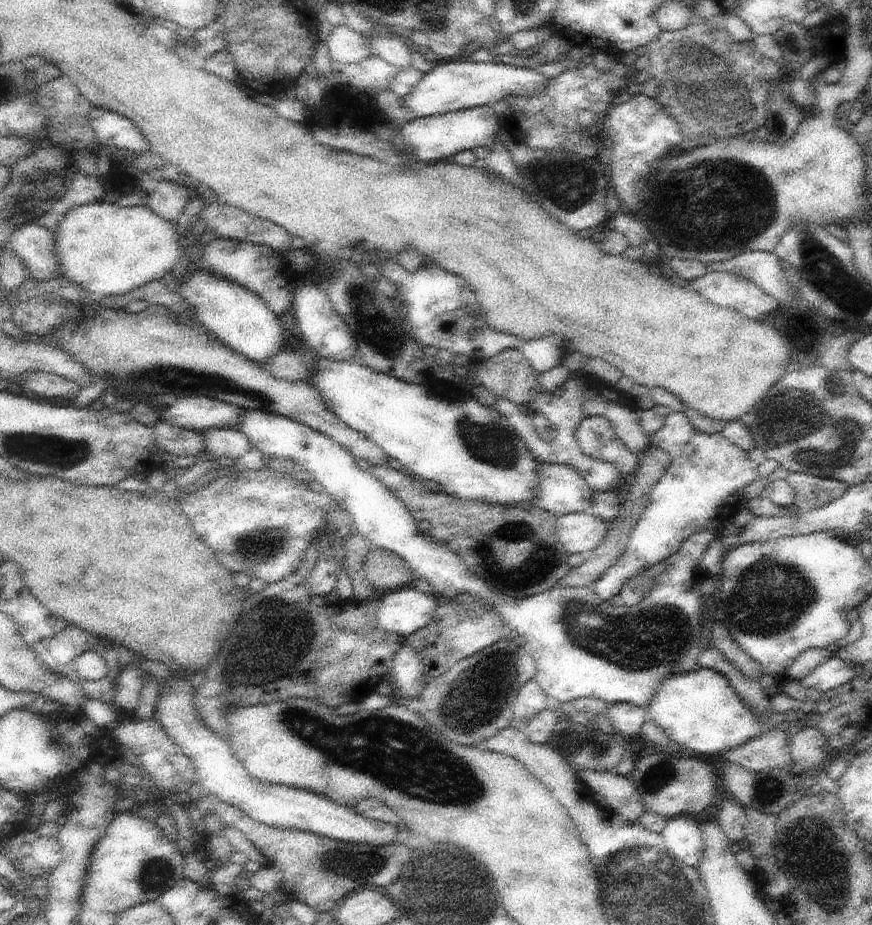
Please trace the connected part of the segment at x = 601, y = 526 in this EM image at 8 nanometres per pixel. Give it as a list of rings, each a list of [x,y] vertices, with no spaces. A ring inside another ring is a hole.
[[[570,513],[558,517],[556,534],[566,551],[590,554],[604,540],[609,524],[590,513]]]

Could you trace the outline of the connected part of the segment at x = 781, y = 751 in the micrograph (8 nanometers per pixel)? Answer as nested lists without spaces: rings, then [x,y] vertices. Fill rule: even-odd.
[[[782,722],[778,728],[774,728],[774,732],[768,732],[766,736],[756,736],[738,748],[730,748],[724,758],[728,762],[740,762],[740,766],[752,772],[762,772],[766,768],[788,772],[795,767],[790,757],[788,728],[788,722]]]

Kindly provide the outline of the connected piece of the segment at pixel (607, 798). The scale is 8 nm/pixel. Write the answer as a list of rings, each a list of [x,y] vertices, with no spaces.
[[[576,769],[578,778],[623,822],[639,820],[646,812],[642,798],[625,775]]]

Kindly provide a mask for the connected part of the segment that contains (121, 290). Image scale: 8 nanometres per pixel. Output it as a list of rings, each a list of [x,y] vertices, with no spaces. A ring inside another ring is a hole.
[[[109,197],[108,200],[97,201],[93,204],[86,204],[80,208],[76,208],[62,220],[62,224],[60,224],[60,228],[58,228],[58,232],[55,234],[58,262],[62,264],[62,266],[60,266],[60,272],[62,272],[61,279],[63,279],[65,286],[70,286],[73,290],[82,288],[88,292],[88,294],[100,294],[102,297],[124,295],[155,280],[162,281],[164,276],[169,275],[172,270],[174,270],[174,265],[180,258],[180,244],[178,244],[178,238],[176,238],[176,236],[180,234],[179,230],[180,226],[176,220],[162,219],[160,216],[157,216],[147,204],[136,207],[120,206],[112,197]]]

